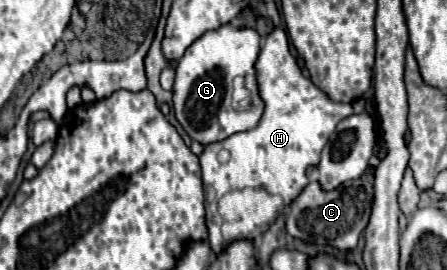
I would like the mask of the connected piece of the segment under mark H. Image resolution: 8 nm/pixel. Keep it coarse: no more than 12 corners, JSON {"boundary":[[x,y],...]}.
{"boundary":[[283,27],[255,63],[257,127],[201,153],[207,229],[217,201],[261,187],[289,205],[353,113],[307,79]]}

